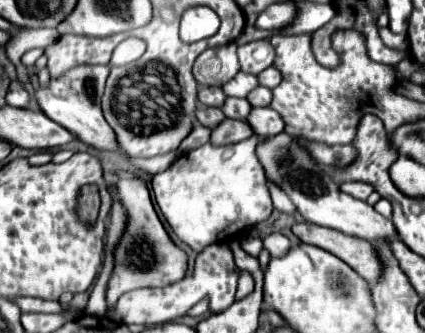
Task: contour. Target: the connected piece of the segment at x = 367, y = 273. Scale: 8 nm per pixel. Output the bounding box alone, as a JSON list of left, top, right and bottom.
[293,222,381,284]

